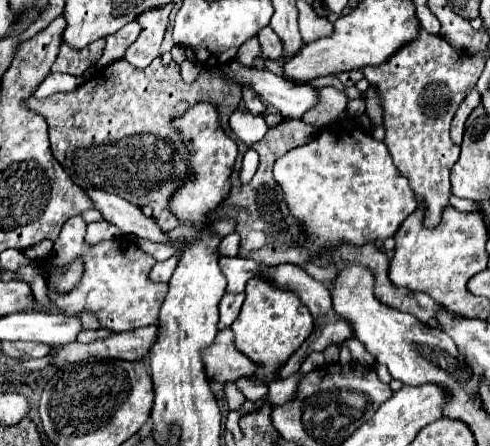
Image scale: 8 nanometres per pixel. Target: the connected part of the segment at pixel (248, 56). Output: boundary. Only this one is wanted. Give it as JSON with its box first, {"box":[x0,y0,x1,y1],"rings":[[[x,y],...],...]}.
{"box":[238,38,260,66],"rings":[[[250,38],[246,44],[240,46],[240,52],[238,52],[238,60],[244,64],[244,66],[252,66],[254,58],[260,56],[260,44],[258,44],[258,38]]]}

